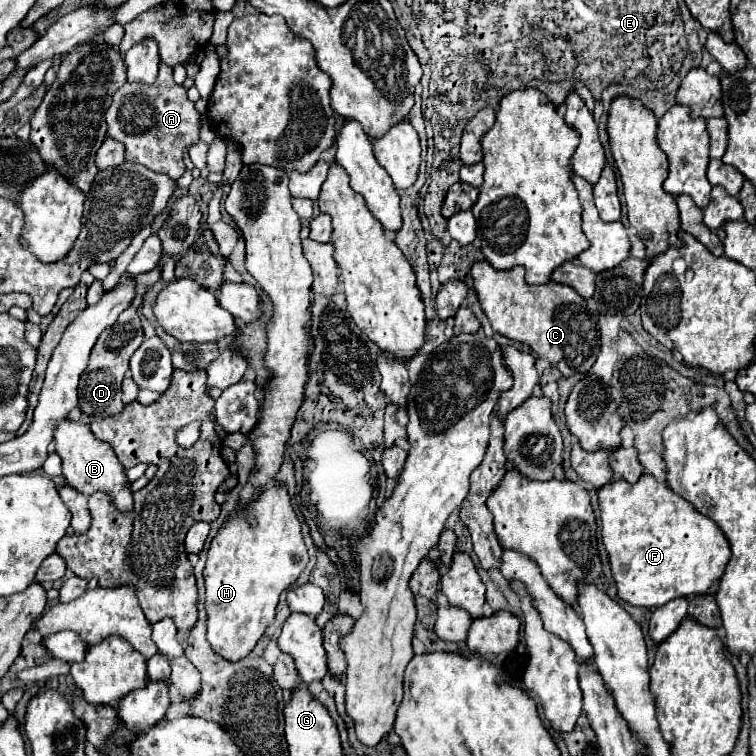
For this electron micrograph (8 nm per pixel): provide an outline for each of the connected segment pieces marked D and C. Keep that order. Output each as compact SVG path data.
M138 296L134 300L134 304L122 312L122 316L118 316L116 324L106 328L90 354L90 364L84 370L82 378L80 378L80 386L78 386L78 396L80 396L80 410L82 412L90 412L92 416L110 416L110 414L118 414L122 412L124 404L122 404L122 378L128 372L128 360L130 356L138 350L138 346L144 340L142 334L142 322L138 316L138 306L142 304L142 296Z
M486 260L472 266L472 278L478 300L494 332L528 344L538 358L548 360L564 374L564 378L590 372L600 350L598 316L588 314L586 300L582 300L582 296L578 296L570 286L558 286L552 282L544 286L530 286L524 280L522 266L498 272L490 268Z

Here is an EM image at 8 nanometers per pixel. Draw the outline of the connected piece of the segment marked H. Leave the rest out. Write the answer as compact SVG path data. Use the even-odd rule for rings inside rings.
M284 486L262 492L262 496L250 504L250 512L254 512L258 520L254 528L242 520L242 512L234 512L234 516L224 522L210 544L204 569L208 642L216 654L230 662L248 656L258 644L260 636L274 620L278 596L296 582L308 562L300 522Z

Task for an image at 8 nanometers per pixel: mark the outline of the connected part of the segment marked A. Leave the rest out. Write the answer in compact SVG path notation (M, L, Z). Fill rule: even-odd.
M160 64L158 80L152 86L134 86L134 98L118 98L116 92L112 106L106 112L108 136L126 146L126 160L142 164L154 172L166 172L174 180L178 180L186 170L182 162L184 150L198 142L198 118L200 114L196 112L194 102L188 100L186 88L174 82L172 68L166 64Z

